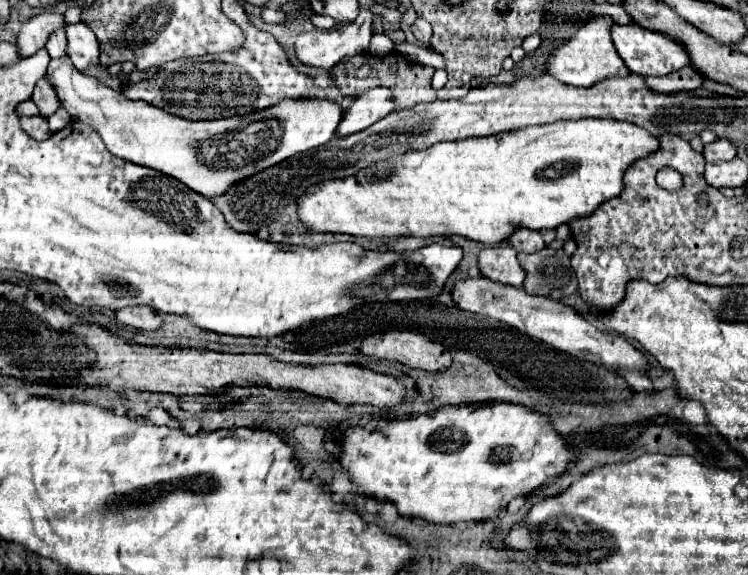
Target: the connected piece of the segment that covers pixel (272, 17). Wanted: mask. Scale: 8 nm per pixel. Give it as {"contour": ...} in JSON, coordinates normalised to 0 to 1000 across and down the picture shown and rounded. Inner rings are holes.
{"contour":[[[353,16],[350,19],[350,33],[356,40],[364,40],[364,43],[377,43],[385,30],[377,19],[369,19],[369,16]]]}

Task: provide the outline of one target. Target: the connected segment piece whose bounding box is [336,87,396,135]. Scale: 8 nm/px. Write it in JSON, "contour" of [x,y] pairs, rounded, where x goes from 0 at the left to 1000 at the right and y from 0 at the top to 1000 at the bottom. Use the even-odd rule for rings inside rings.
{"contour":[[[513,151],[492,155],[460,197],[449,231],[452,235],[479,231],[479,228],[495,221],[497,214],[503,214],[505,207],[516,203],[519,197],[524,197],[527,186],[529,186],[529,176],[524,176],[524,158],[521,155],[513,155]]]}

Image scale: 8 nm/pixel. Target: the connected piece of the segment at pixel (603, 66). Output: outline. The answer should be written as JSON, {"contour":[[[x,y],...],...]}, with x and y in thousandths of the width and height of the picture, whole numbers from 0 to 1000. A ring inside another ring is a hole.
{"contour":[[[813,26],[791,30],[757,78],[743,85],[733,106],[733,127],[746,141],[770,151],[789,151],[810,134],[840,134],[840,117],[829,106],[824,82],[818,78],[818,43],[821,37]]]}

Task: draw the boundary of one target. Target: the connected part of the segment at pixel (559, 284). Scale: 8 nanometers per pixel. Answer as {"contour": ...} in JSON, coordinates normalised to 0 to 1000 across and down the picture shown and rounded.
{"contour":[[[722,433],[711,443],[693,440],[693,454],[703,468],[703,510],[751,523],[773,506],[770,475],[762,464],[762,447],[751,433]]]}

